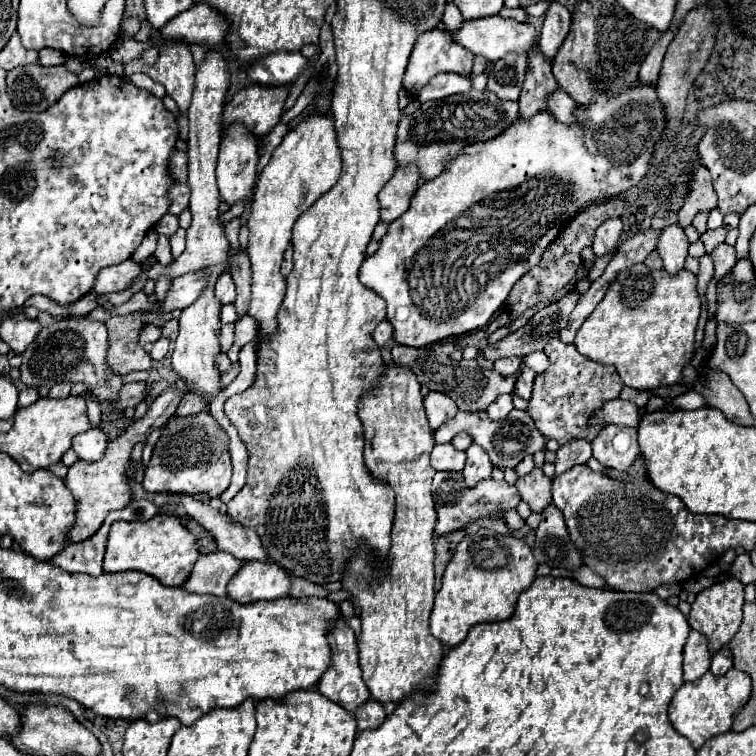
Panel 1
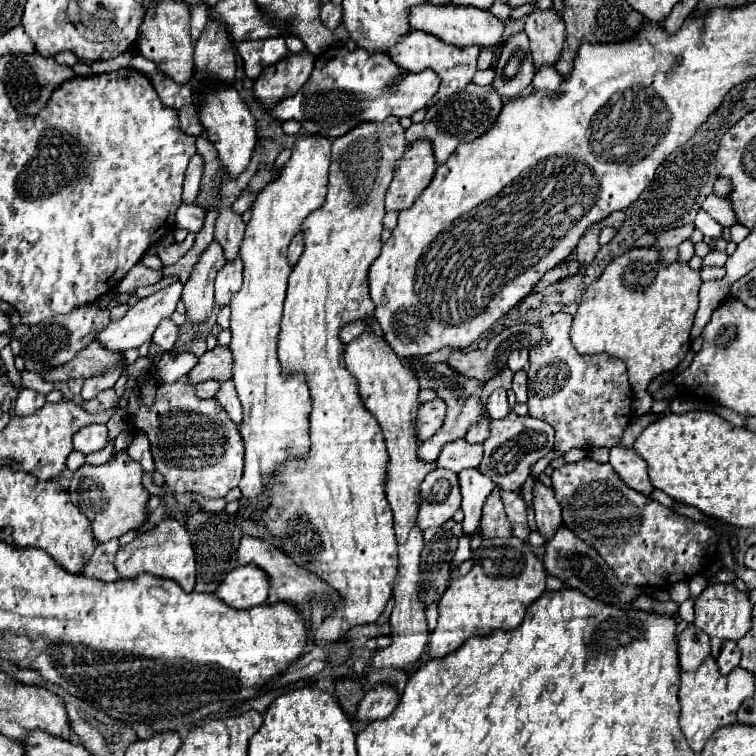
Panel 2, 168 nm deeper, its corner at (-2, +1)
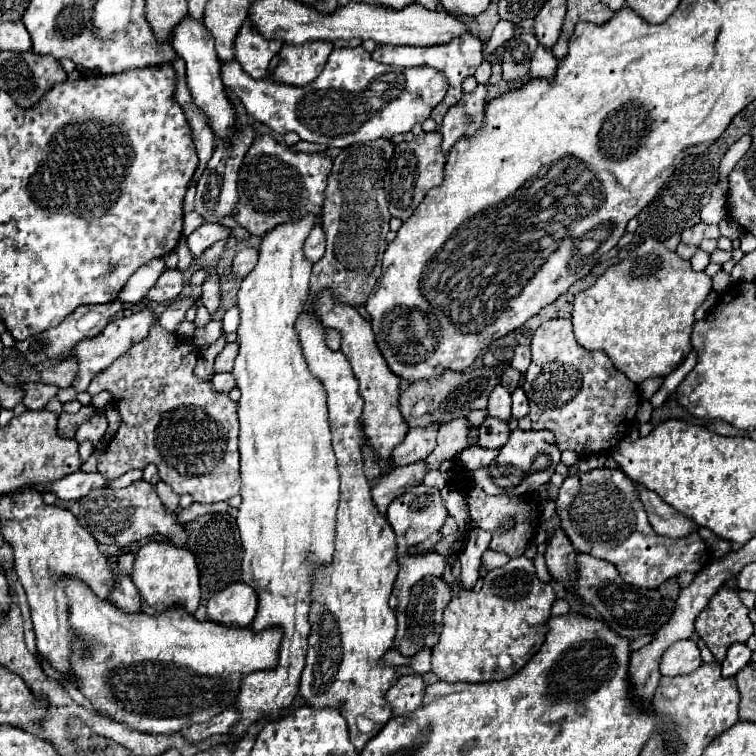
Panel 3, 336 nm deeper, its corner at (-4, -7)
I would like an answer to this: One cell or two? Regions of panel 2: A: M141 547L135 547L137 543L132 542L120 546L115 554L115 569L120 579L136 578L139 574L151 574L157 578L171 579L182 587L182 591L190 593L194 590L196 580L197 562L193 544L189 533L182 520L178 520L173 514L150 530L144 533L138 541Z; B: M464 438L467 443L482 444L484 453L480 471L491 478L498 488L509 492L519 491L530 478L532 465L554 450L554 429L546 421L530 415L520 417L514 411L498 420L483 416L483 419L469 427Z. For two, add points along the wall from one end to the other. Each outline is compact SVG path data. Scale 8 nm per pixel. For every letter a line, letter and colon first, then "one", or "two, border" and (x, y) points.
A: one
B: two, border (489, 418), (487, 422), (489, 433), (482, 443)

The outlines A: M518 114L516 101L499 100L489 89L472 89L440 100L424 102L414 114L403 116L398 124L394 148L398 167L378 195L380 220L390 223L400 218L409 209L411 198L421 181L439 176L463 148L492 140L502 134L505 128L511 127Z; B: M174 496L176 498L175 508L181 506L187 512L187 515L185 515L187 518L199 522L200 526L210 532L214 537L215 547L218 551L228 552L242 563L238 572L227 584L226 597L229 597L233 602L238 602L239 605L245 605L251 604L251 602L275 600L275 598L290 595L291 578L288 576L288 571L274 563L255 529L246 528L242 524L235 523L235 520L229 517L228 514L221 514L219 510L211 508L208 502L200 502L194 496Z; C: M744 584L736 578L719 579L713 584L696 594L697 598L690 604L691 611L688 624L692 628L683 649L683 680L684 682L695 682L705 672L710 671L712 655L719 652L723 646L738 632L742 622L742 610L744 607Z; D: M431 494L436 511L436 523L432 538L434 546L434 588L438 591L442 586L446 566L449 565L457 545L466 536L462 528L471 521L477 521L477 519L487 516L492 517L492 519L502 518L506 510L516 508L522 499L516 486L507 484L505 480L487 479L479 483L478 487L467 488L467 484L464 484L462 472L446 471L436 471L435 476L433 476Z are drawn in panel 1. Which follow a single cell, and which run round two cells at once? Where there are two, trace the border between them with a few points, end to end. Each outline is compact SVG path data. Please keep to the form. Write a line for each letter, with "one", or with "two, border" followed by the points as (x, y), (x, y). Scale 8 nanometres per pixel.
A: two, border (398, 167), (414, 162), (418, 166), (422, 180)
B: two, border (242, 563), (249, 560), (273, 563)
C: two, border (692, 629), (700, 631), (705, 636), (707, 647), (712, 654)
D: two, border (461, 530), (444, 532), (440, 535), (436, 532), (434, 533)

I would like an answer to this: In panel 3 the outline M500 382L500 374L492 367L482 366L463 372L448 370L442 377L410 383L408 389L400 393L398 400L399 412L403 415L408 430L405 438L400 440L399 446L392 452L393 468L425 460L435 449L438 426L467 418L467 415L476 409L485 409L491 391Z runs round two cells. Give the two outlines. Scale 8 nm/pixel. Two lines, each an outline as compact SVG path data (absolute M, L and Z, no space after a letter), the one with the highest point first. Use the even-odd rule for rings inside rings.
M482 366L463 372L448 370L442 377L410 383L408 389L400 393L399 412L408 428L430 427L434 424L440 426L456 419L467 418L471 411L487 407L491 391L500 382L501 375L492 367Z
M438 426L408 428L405 438L393 450L391 464L393 468L411 465L425 460L435 449Z

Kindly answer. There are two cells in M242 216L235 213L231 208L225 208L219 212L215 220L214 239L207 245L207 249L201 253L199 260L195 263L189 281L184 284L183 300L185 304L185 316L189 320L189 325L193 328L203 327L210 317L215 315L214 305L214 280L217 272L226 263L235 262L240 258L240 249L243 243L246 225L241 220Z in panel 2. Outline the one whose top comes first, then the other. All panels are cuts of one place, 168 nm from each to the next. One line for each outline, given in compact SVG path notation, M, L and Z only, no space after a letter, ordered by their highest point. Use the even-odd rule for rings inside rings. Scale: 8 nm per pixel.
M225 208L219 212L217 220L215 220L214 239L220 243L228 263L235 262L240 258L240 249L246 230L246 225L241 217L231 208Z
M213 239L195 263L189 281L184 284L184 315L191 327L203 327L215 315L214 280L226 263L220 243Z

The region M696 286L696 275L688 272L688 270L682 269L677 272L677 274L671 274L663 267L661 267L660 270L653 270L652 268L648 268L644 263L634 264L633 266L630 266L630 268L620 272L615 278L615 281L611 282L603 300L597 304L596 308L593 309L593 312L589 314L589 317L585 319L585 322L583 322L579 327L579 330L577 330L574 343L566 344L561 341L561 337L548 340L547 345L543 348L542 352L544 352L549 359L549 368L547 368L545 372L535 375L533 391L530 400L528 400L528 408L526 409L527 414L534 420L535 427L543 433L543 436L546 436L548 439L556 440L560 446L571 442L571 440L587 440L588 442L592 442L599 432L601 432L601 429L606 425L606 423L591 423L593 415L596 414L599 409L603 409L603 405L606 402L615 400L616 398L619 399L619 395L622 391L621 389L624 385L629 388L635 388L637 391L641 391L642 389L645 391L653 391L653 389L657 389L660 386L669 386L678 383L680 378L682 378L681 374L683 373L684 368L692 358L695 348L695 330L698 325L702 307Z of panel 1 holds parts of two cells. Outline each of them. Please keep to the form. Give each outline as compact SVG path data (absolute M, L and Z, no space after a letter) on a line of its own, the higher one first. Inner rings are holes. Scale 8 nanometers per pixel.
M637 263L630 266L630 268L620 272L615 278L615 281L611 282L603 300L597 304L596 308L593 309L593 312L589 314L589 317L585 319L585 322L583 322L579 327L579 330L577 330L577 334L574 338L574 346L576 346L577 352L593 361L614 366L615 369L617 369L617 373L619 373L619 377L621 377L623 384L629 388L635 388L637 391L641 391L642 389L645 391L653 391L653 389L657 389L660 386L669 386L678 383L680 378L682 378L681 374L683 373L684 368L692 358L695 348L695 330L698 325L702 307L696 286L696 275L685 269L677 272L677 274L671 274L663 267L661 267L660 270L653 270L652 268L648 268L644 263Z
M561 337L548 340L542 352L549 359L549 368L545 372L535 375L533 391L530 400L528 400L528 408L526 409L527 414L534 420L535 427L543 433L543 436L556 440L560 446L571 442L571 440L587 440L588 442L592 442L606 425L606 423L591 423L593 415L599 409L603 409L603 405L606 402L615 400L616 398L619 399L621 389L624 386L619 373L617 373L617 369L612 365L596 362L582 356L582 354L577 352L574 343L566 344L561 341Z

